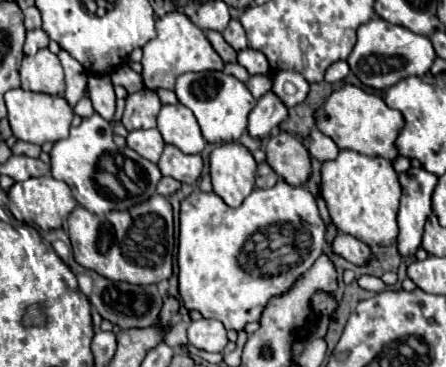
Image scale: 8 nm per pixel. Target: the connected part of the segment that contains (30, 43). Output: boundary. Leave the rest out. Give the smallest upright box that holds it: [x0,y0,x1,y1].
[25,29,49,55]

